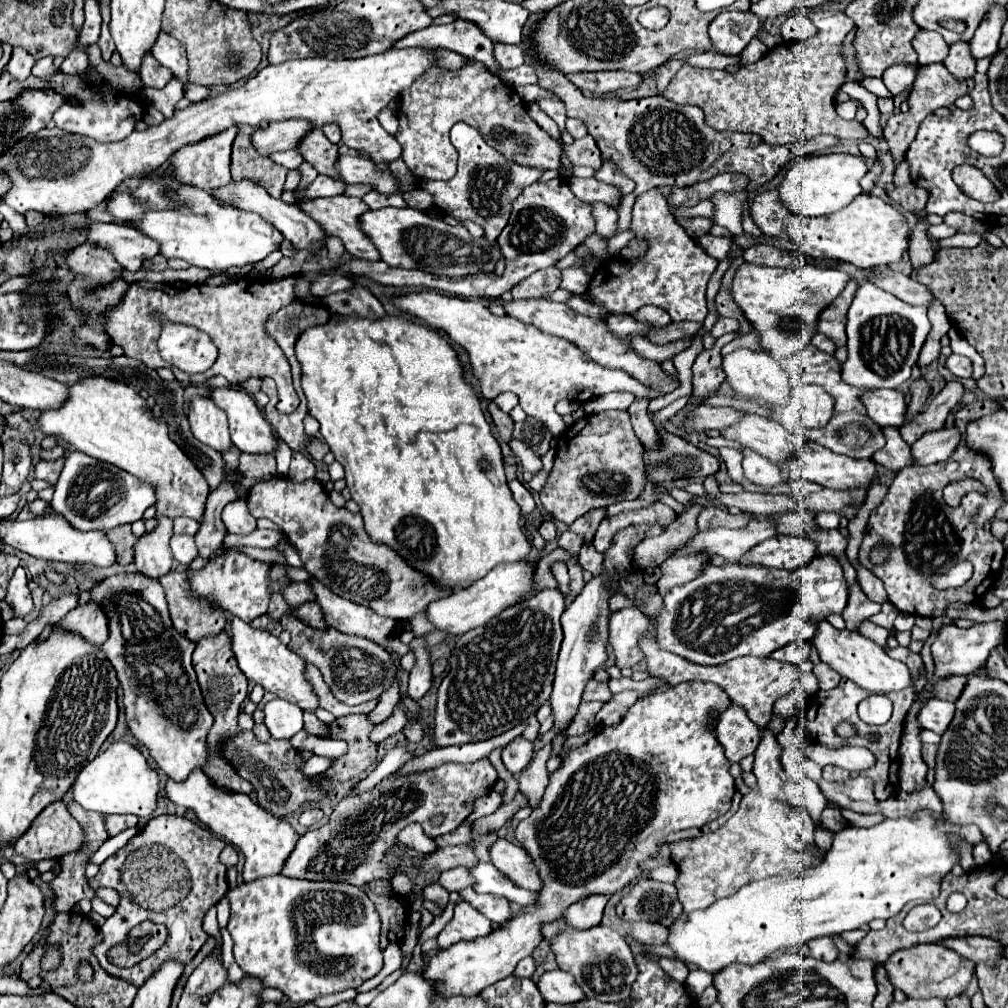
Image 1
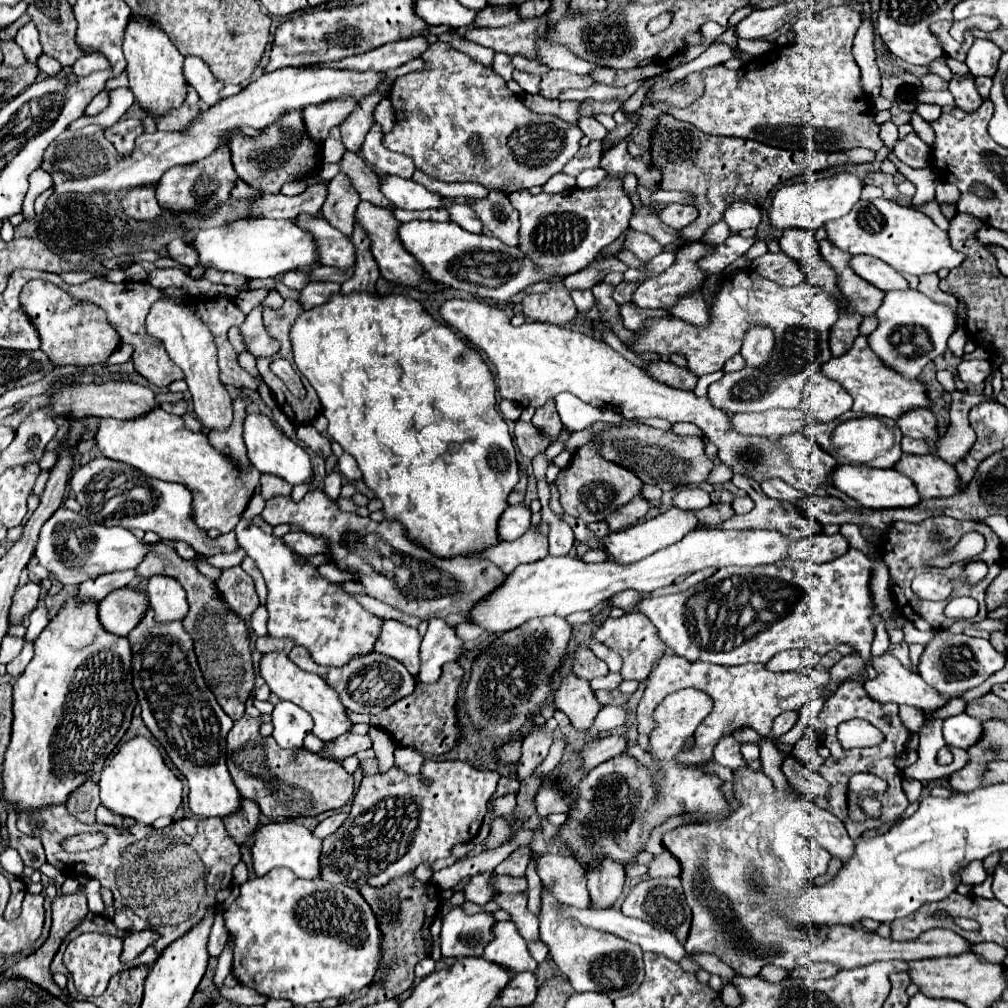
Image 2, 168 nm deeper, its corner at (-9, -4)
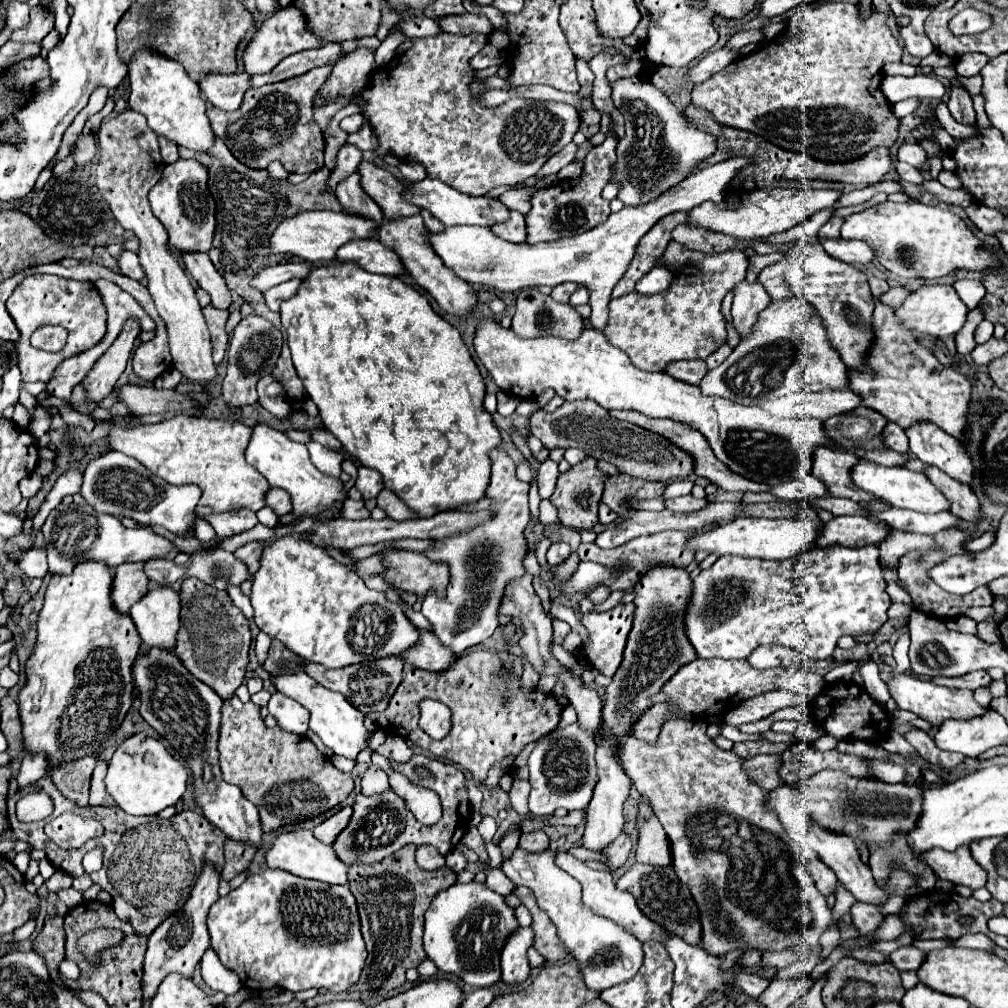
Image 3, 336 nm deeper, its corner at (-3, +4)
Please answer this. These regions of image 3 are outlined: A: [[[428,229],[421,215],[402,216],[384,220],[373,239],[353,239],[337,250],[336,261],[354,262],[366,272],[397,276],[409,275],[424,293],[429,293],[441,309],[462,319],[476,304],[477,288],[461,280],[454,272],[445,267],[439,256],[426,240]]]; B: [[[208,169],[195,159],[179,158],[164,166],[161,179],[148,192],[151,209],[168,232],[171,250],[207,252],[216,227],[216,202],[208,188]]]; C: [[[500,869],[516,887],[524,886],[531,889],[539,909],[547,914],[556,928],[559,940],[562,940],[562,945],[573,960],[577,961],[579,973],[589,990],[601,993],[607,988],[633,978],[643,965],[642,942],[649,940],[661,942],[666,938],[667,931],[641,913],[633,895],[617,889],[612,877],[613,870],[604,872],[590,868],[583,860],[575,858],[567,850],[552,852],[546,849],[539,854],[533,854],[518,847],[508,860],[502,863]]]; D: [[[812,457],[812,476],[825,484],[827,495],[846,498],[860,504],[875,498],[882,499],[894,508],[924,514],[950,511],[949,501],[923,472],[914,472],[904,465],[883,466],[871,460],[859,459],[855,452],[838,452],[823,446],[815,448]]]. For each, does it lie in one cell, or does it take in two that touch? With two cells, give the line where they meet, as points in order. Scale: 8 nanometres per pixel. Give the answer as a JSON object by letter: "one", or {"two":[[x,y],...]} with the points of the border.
{"A":{"two":[[375,238],[396,254],[406,273]]},"B":"one","C":{"two":[[554,852],[554,862],[580,885],[582,903],[597,915],[614,921],[641,942]]},"D":{"two":[[860,459],[850,469],[849,477],[858,487],[875,497]]}}

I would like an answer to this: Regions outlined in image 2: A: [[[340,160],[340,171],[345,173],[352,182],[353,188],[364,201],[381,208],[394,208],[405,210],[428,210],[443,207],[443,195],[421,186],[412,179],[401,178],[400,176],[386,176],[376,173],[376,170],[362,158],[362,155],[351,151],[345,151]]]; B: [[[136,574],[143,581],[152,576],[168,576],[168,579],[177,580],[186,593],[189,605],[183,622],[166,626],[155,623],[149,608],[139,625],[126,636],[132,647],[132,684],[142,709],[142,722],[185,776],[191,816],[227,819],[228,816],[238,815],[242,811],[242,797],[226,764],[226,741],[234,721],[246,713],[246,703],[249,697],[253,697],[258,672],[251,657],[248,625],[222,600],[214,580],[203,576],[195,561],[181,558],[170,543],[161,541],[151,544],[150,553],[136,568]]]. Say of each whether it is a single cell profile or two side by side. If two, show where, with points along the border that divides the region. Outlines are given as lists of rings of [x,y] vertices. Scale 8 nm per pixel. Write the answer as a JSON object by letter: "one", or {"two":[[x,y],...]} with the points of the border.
{"A":{"two":[[381,176],[381,192],[395,206]]},"B":{"two":[[182,622],[182,629],[191,639],[198,668],[204,682],[220,707],[234,720]]}}

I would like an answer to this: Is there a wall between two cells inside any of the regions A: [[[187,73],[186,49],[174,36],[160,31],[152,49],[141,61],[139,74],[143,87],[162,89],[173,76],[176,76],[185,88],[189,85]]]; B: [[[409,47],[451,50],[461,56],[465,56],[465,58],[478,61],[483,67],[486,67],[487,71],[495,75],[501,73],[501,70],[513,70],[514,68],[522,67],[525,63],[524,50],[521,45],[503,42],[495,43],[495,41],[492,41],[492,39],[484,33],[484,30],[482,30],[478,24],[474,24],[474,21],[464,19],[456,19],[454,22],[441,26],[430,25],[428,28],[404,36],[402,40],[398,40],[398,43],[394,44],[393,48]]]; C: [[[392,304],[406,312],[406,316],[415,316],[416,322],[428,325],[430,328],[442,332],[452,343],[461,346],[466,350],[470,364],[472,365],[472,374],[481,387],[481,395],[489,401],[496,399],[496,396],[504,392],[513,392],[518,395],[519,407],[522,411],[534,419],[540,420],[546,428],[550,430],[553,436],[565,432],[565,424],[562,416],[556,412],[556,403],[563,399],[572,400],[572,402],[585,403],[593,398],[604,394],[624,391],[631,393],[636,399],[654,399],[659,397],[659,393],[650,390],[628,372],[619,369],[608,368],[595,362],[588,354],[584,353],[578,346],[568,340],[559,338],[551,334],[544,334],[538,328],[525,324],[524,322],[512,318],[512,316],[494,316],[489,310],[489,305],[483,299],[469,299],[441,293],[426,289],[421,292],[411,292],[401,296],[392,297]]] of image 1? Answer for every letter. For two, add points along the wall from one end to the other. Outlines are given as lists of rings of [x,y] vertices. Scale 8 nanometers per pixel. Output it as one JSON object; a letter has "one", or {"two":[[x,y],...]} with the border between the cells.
{"A":{"two":[[149,53],[165,65],[173,75]]},"B":{"two":[[495,43],[493,46],[493,57],[502,69]]},"C":"one"}

